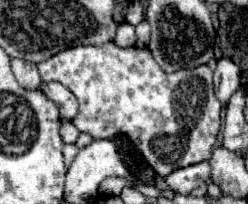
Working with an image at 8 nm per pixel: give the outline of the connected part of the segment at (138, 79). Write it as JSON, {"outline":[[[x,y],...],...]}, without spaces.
{"outline":[[[107,42],[103,46],[67,48],[41,62],[39,74],[43,82],[61,82],[77,96],[79,114],[73,118],[73,124],[79,132],[87,132],[93,138],[113,138],[115,134],[127,134],[161,178],[179,168],[211,158],[211,150],[221,130],[221,102],[215,96],[213,70],[207,64],[193,70],[165,74],[147,48],[119,48],[113,42]]]}

